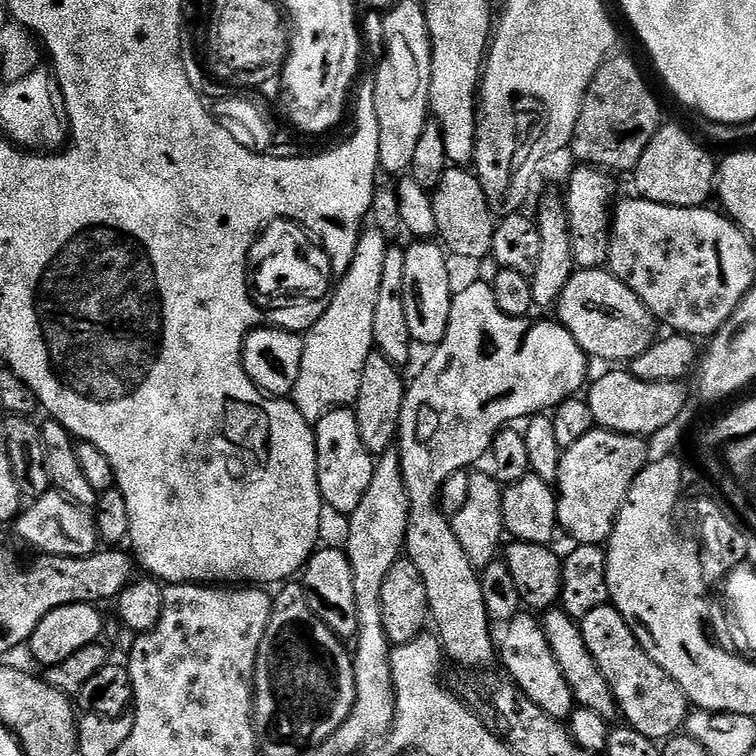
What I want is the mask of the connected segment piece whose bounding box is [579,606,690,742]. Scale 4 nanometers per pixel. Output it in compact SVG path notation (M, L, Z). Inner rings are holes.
M605 606L586 614L579 625L590 654L594 654L594 662L598 662L598 670L602 670L614 694L622 720L624 716L623 723L657 742L677 735L688 719L688 695L680 689L678 682L674 682L674 678L670 678L670 674L666 674L666 670L662 670L662 666L658 666L658 662L654 662L654 658L650 658L650 654L646 654L646 650L642 650L622 614L616 608Z

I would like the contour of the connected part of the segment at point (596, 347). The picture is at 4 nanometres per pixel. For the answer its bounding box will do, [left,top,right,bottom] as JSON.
[554,267,658,362]

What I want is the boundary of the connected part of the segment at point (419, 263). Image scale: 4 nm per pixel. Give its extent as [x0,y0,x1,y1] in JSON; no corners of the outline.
[402,238,454,346]

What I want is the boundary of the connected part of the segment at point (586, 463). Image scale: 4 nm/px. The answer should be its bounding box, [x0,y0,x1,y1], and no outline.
[554,427,650,545]

